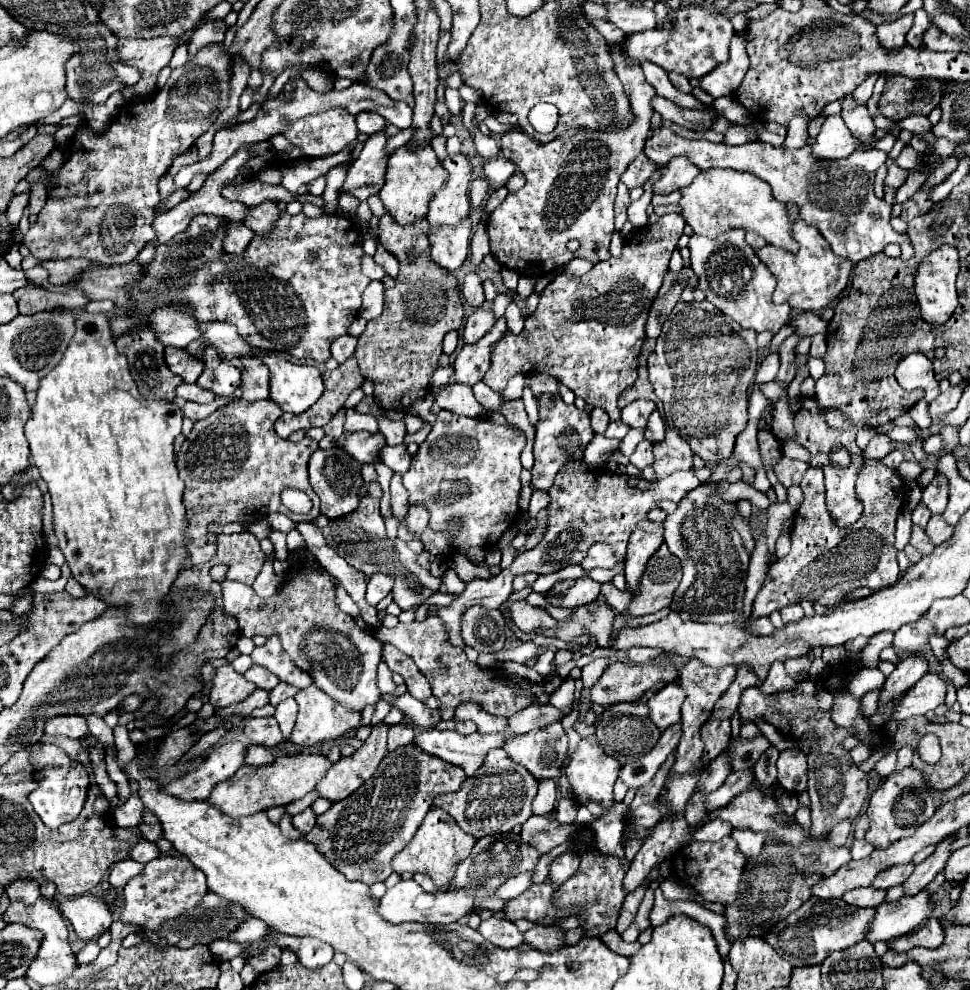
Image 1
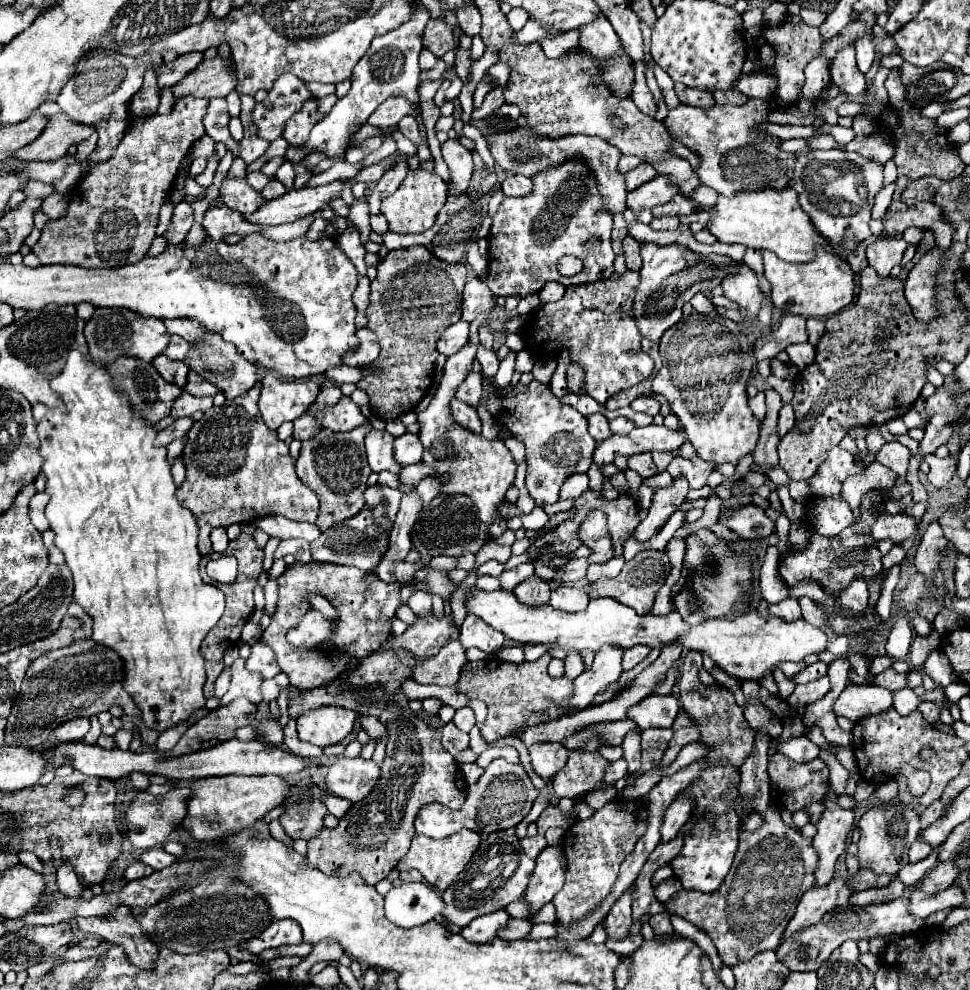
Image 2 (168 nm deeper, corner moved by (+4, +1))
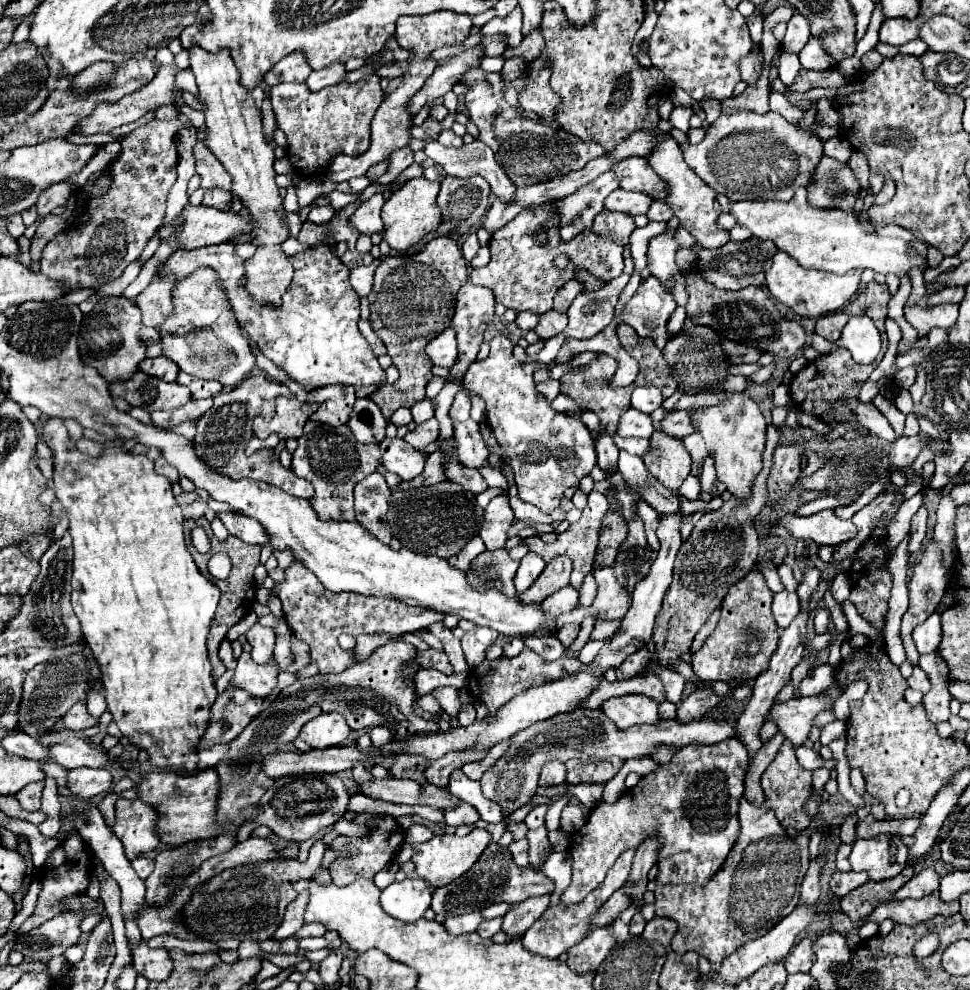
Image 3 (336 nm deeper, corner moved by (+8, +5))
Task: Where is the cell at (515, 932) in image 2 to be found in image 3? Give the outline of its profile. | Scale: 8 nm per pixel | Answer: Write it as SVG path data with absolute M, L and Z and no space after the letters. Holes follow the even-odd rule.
M494 918L494 920L484 920L482 926L478 926L476 934L480 938L492 938L496 932L500 932L502 928L502 918Z

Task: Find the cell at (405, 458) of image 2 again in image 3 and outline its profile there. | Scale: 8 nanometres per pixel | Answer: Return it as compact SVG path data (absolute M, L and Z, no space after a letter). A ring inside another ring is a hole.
M432 418L432 420L424 422L424 424L418 424L418 426L416 426L416 430L408 432L404 440L406 440L408 444L412 444L416 450L422 450L424 446L432 444L434 440L438 440L438 436L440 436L438 420L436 420L436 418Z

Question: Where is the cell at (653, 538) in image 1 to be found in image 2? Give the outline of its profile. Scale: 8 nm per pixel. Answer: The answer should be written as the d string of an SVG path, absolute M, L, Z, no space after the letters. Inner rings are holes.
M674 480L672 486L666 486L654 494L652 506L648 510L648 516L636 526L632 532L632 538L638 542L648 542L652 536L660 532L664 522L684 504L686 494L688 494L688 484L686 480Z

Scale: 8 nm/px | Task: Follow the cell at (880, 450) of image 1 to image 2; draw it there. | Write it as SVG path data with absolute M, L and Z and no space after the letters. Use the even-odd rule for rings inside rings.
M886 442L878 454L876 460L882 462L884 466L888 466L890 470L894 470L898 474L898 478L906 478L906 470L908 470L908 460L910 460L910 450L906 446L902 446L900 442Z

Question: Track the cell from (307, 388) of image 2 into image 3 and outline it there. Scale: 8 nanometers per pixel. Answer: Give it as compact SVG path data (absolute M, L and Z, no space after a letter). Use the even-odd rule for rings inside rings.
M278 398L276 416L272 420L254 418L254 426L252 426L254 436L268 438L270 434L278 434L280 440L288 440L288 438L298 440L302 436L302 428L308 416L314 414L316 408L318 404L304 404L296 398Z

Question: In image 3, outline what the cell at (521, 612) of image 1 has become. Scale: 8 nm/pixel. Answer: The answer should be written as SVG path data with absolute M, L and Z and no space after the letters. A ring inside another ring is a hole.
M528 552L528 554L522 558L520 568L518 568L518 572L516 572L516 578L514 578L516 590L518 590L518 592L528 590L528 588L532 586L532 582L540 576L540 572L544 570L544 566L546 566L546 562L544 562L538 554Z

